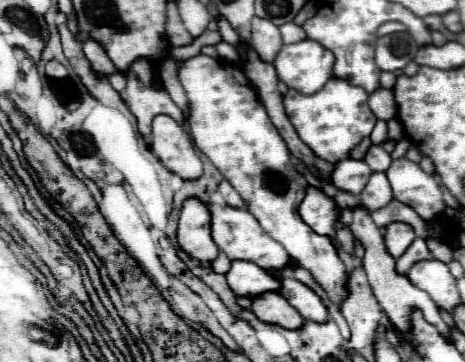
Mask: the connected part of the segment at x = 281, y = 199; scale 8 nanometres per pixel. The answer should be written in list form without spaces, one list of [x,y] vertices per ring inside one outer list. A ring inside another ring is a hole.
[[[206,54],[176,62],[176,66],[190,102],[186,122],[194,144],[236,188],[246,202],[246,208],[256,216],[266,234],[278,240],[292,260],[312,274],[334,304],[342,304],[350,294],[346,286],[350,274],[338,258],[338,248],[332,238],[316,234],[300,218],[298,206],[306,196],[308,182],[292,164],[284,138],[268,120],[268,114],[264,112],[254,88],[244,78],[244,72],[236,64],[228,64]]]

